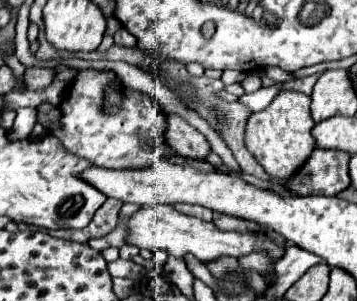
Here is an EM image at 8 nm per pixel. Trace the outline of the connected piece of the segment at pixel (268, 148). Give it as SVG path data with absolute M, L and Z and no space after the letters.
M280 92L268 108L262 112L254 112L246 124L246 148L254 154L254 158L262 164L266 174L274 180L284 180L294 174L306 158L310 158L314 150L312 136L314 120L310 116L310 96L300 92Z

